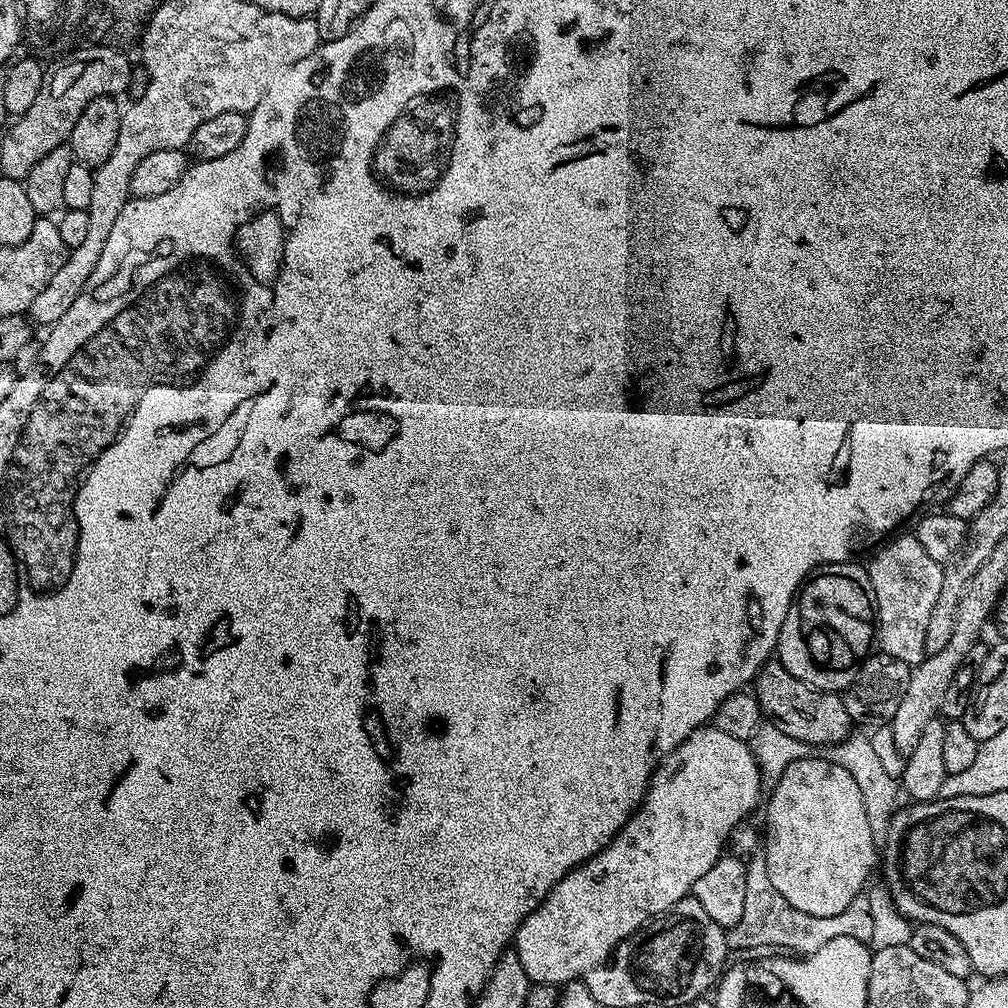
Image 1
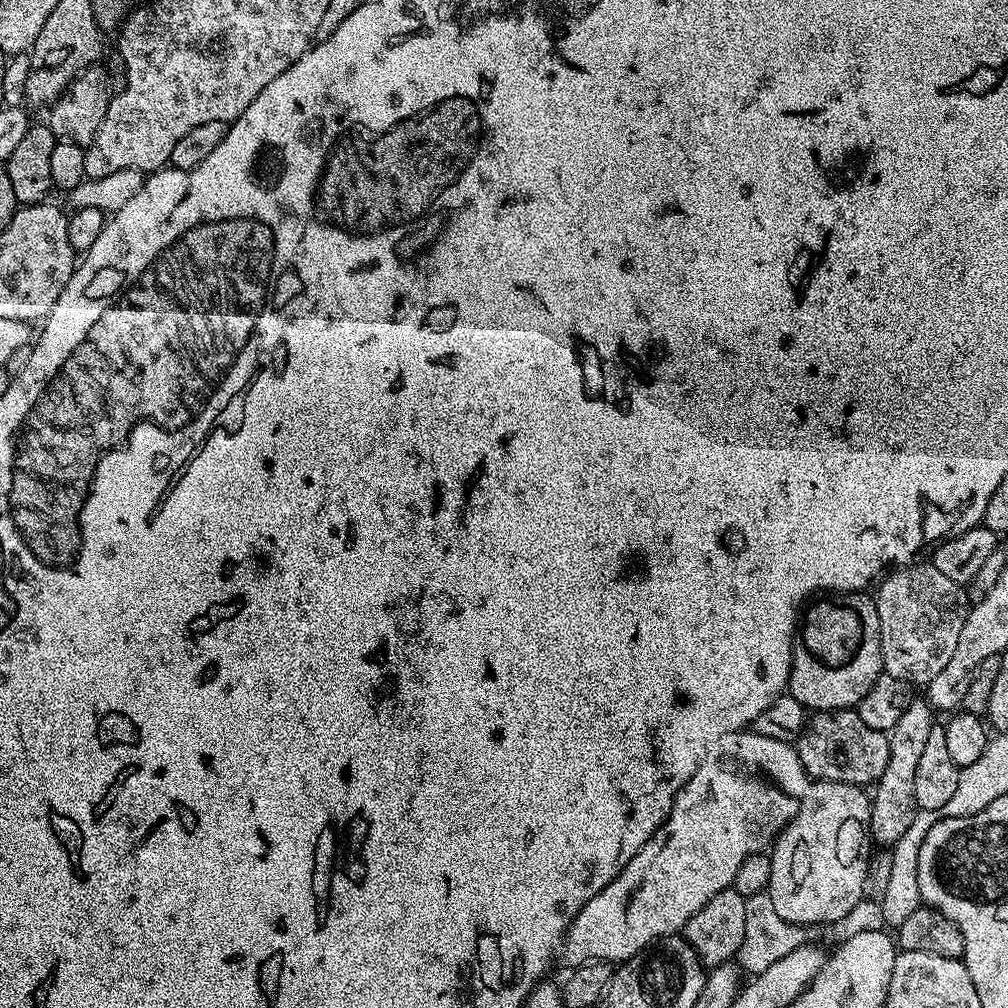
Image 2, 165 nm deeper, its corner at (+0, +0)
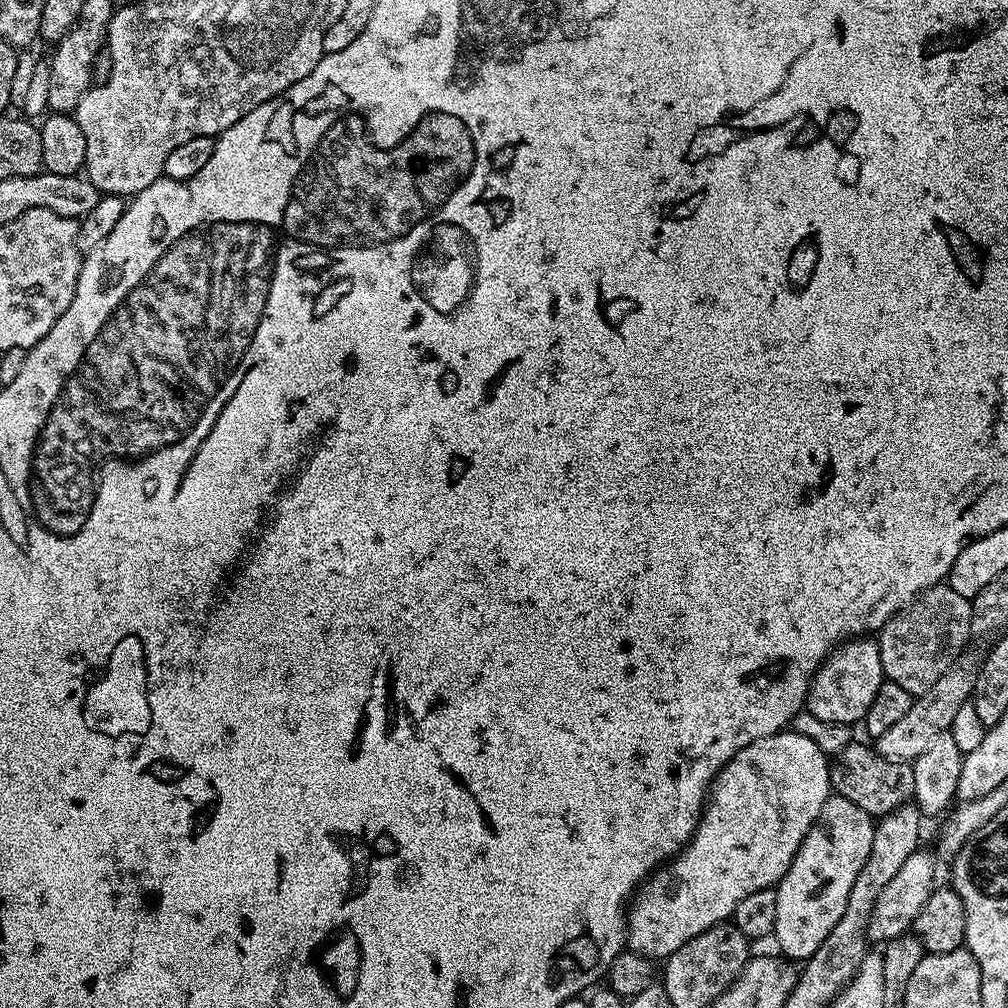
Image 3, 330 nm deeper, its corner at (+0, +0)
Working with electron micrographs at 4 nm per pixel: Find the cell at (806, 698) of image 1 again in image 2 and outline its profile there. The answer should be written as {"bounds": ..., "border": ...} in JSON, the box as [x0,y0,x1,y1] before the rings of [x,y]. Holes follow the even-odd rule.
{"bounds":[794,708,890,786],"border":[[[835,708],[833,712],[816,712],[810,720],[810,730],[805,730],[794,747],[802,762],[804,772],[812,780],[846,782],[861,786],[875,785],[886,770],[890,758],[887,735],[870,730],[866,722],[851,708]]]}

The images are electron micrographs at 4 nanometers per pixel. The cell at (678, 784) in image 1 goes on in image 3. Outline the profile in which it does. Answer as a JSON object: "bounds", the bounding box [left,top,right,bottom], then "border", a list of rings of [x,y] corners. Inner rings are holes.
{"bounds":[626,730,832,962],"border":[[[791,730],[776,732],[750,742],[717,774],[708,789],[700,825],[692,839],[663,866],[649,875],[636,889],[626,908],[626,944],[631,951],[653,962],[663,961],[716,924],[732,920],[734,910],[746,894],[754,890],[775,888],[790,870],[804,835],[814,826],[822,806],[832,792],[829,757],[810,738]]]}

